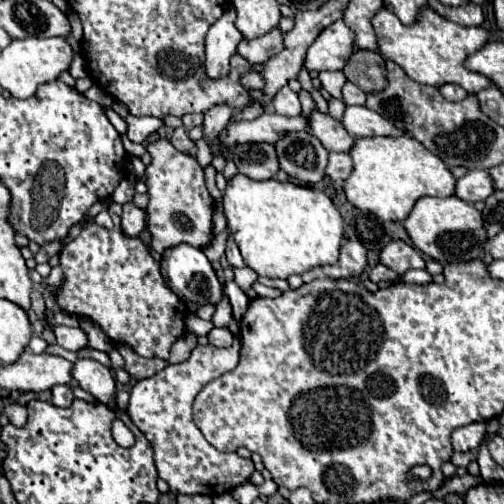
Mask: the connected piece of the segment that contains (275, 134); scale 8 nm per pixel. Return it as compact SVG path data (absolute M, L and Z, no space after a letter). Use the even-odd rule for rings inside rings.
M307 90L299 92L299 100L303 104L303 112L295 118L265 112L253 122L237 122L237 124L229 122L223 142L227 146L243 144L243 142L275 142L275 140L279 140L279 136L285 136L287 132L309 130L307 116L311 116L311 112L317 110L317 104Z

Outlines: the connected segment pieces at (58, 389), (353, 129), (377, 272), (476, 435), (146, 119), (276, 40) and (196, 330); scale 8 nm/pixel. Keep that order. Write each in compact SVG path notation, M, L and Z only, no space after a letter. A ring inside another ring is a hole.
M55 386L53 390L53 398L51 398L51 402L55 404L55 406L69 406L71 402L73 402L73 394L71 394L71 390L69 390L69 386Z
M347 106L343 118L343 126L355 138L363 136L405 136L407 132L399 132L391 120L383 120L379 112L371 112L367 106Z
M377 264L371 272L369 272L369 278L373 280L374 283L387 282L387 280L397 280L397 274L389 268L385 268L383 264Z
M473 422L469 426L463 426L463 428L457 428L453 434L451 434L451 440L453 440L453 448L459 450L459 452L467 452L467 450L475 450L483 436L487 432L487 422Z
M127 116L127 136L131 142L145 142L151 134L159 132L165 124L161 118L155 116Z
M273 28L265 36L259 36L253 40L241 40L237 48L237 52L243 58L247 58L251 64L263 64L271 56L275 56L275 52L281 52L281 50L283 50L283 32L279 28Z
M189 314L187 320L185 320L185 328L187 328L187 332L191 332L191 334L207 336L215 326L213 326L211 320L203 320L203 318L195 316L195 314Z

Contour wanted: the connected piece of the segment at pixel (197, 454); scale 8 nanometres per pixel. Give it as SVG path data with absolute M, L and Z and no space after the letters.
M239 342L231 348L215 348L211 344L197 344L189 360L169 364L151 378L139 380L131 388L127 412L133 424L145 434L155 450L155 466L173 494L209 494L219 496L235 486L251 480L255 472L251 458L241 458L235 452L219 452L213 448L193 422L193 400L199 390L217 376L231 372L239 364Z

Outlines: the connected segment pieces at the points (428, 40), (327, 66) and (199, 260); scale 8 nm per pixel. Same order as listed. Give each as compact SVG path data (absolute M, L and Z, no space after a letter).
M423 8L413 26L401 24L401 20L393 12L379 10L373 18L373 26L377 30L379 52L385 58L397 62L411 80L415 80L419 84L431 84L431 86L459 84L469 94L475 94L475 92L481 92L483 88L493 86L491 78L465 68L467 56L471 56L471 52L479 52L479 48L483 48L483 44L487 44L491 40L491 34L487 28L459 26L459 24L439 16L431 8Z
M343 20L333 22L309 46L305 68L315 72L343 70L345 62L353 54L353 42L355 42L355 36L351 36L351 28L347 28Z
M179 244L163 252L161 272L167 286L185 302L217 304L223 296L221 284L203 250Z

